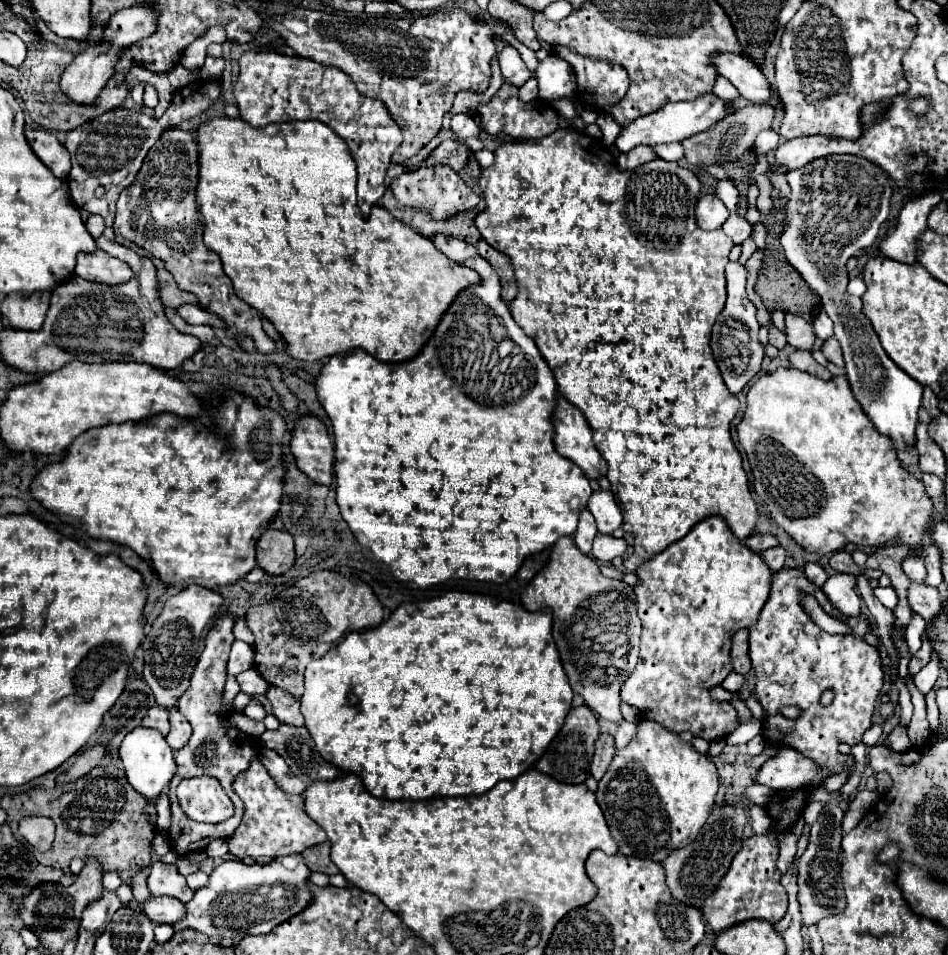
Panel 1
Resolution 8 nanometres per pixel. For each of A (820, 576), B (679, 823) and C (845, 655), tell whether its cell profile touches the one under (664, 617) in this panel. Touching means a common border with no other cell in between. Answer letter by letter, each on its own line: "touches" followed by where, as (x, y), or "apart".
A: apart
B: touches (660, 723)
C: touches (765, 602)

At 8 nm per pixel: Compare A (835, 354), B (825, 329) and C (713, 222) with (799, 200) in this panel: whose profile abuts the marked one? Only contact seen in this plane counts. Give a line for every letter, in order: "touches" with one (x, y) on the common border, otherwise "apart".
A: touches (841, 350)
B: touches (829, 318)
C: apart

